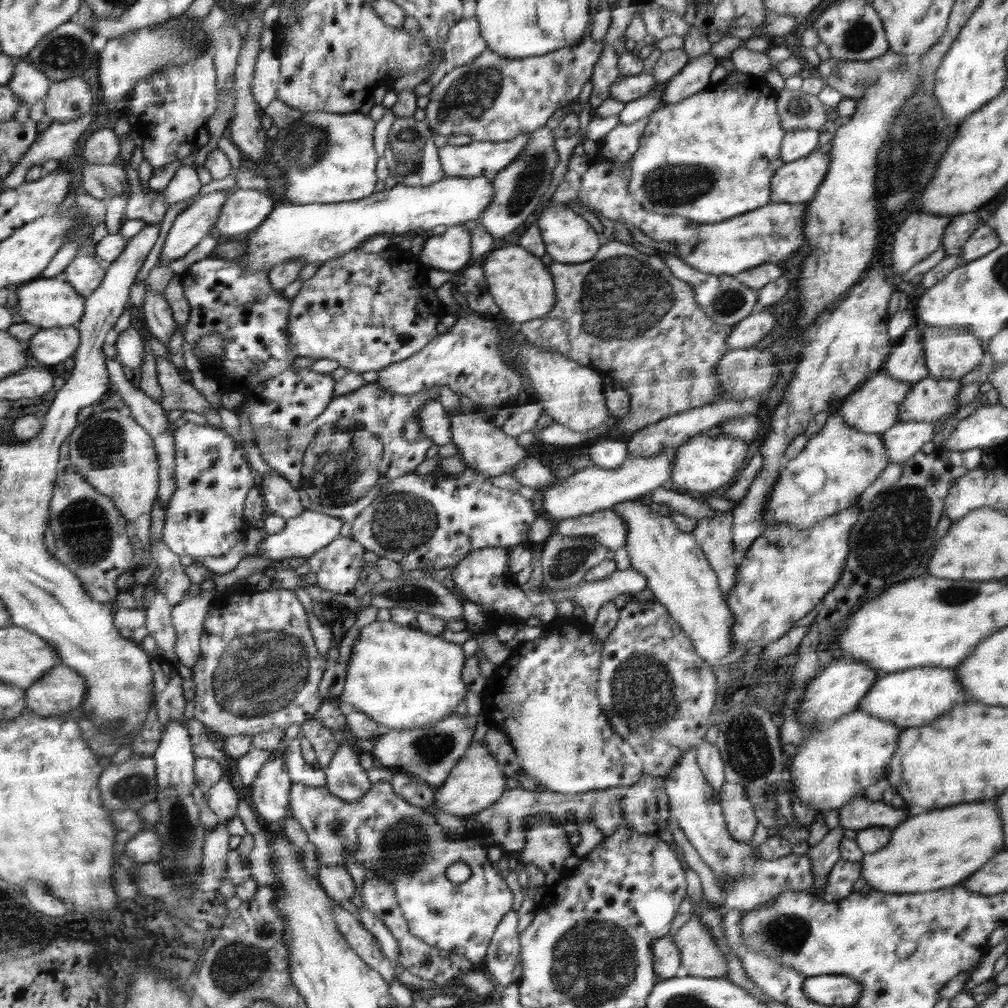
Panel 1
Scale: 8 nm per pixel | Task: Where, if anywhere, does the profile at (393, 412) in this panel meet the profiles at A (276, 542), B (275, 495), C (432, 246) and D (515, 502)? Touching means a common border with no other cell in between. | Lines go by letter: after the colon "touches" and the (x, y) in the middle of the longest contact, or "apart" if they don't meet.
A: touches (325, 513)
B: touches (292, 486)
C: apart
D: touches (374, 499)

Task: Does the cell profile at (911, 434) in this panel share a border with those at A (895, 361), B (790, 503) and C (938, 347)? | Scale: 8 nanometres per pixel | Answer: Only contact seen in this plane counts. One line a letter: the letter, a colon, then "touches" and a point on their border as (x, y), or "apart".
A: apart
B: touches (884, 448)
C: apart

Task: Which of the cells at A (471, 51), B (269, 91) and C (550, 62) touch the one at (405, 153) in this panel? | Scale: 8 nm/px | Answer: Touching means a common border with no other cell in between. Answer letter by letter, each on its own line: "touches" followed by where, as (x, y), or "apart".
A: apart
B: apart
C: touches (428, 124)

